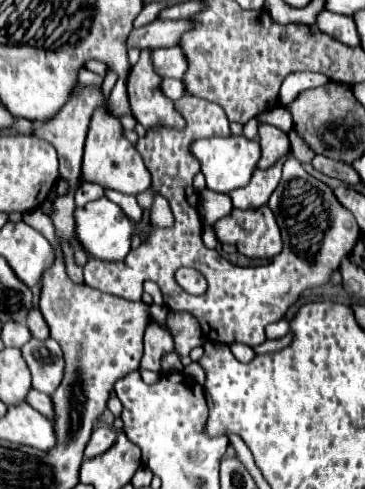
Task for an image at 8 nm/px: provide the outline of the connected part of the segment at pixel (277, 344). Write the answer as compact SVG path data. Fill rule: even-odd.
M289 331L285 337L281 339L271 339L271 341L265 341L265 345L259 345L255 347L255 353L257 355L263 355L263 353L273 353L273 351L281 351L283 347L291 345L291 339L293 339L293 333Z

